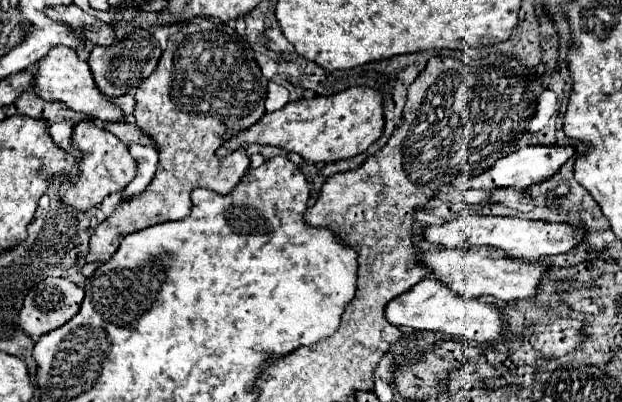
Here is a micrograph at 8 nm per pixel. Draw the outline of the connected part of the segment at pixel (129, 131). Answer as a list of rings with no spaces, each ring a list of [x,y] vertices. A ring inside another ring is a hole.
[[[108,123],[108,125],[104,125],[104,129],[110,131],[112,135],[116,135],[126,145],[130,145],[130,143],[144,143],[146,145],[146,139],[150,139],[148,135],[138,131],[136,125],[128,125],[128,123]]]

